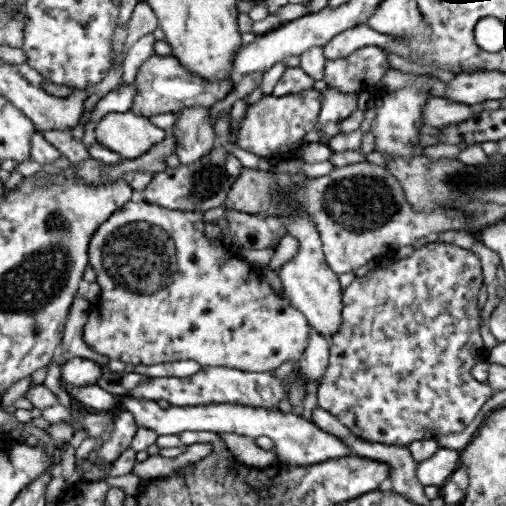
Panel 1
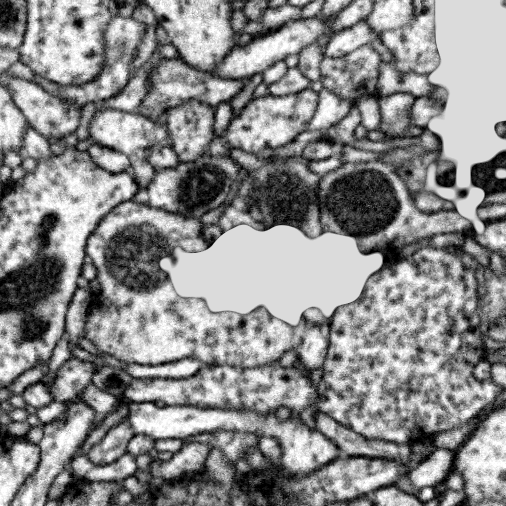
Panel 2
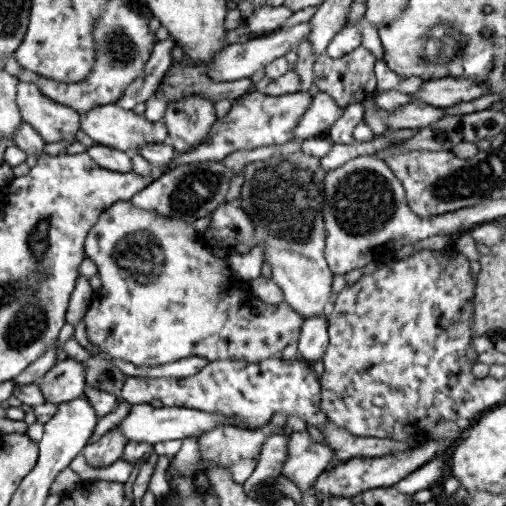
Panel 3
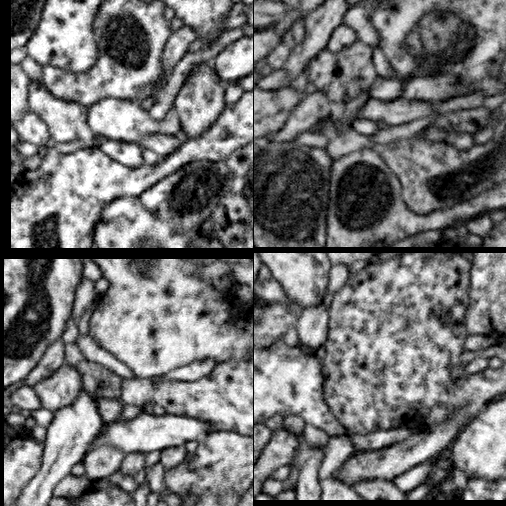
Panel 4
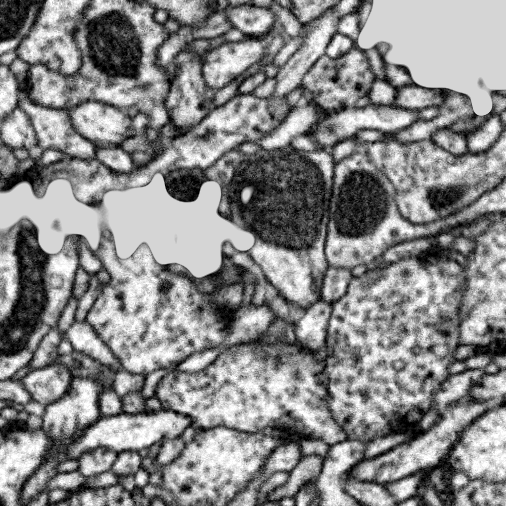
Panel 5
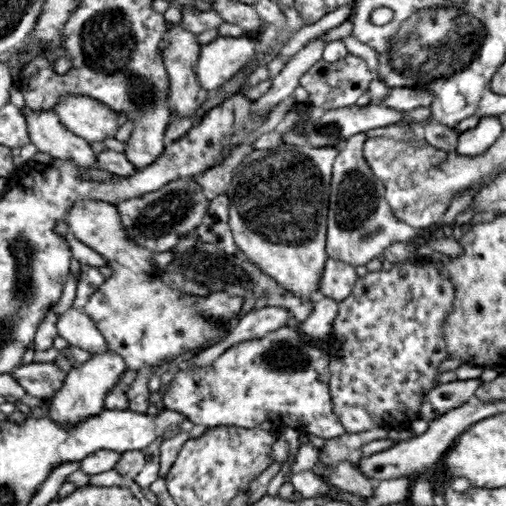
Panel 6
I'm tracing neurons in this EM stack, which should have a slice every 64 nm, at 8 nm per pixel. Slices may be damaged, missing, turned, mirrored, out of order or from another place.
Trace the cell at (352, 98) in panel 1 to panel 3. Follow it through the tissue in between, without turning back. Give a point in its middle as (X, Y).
(323, 113)

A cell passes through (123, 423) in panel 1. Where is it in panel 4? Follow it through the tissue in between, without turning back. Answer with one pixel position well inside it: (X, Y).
(101, 464)

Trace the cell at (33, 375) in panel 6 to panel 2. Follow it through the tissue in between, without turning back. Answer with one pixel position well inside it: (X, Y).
(75, 375)

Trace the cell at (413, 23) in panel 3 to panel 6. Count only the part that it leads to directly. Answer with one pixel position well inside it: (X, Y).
(455, 49)

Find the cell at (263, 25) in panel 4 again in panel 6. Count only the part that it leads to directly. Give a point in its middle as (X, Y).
(233, 11)

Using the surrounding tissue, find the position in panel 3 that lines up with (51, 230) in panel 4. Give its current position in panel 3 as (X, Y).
(41, 235)

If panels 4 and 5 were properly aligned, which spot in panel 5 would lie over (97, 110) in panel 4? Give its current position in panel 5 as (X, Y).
(87, 115)

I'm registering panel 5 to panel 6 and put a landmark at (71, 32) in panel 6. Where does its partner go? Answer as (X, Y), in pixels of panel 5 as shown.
(76, 31)

